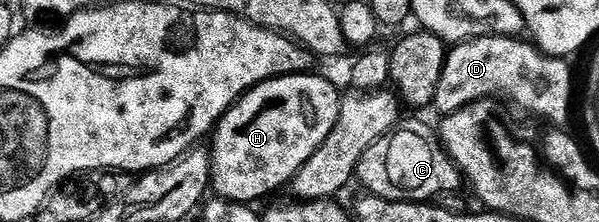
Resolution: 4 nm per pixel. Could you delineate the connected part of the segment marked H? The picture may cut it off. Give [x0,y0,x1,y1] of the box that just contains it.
[209,72,342,203]

